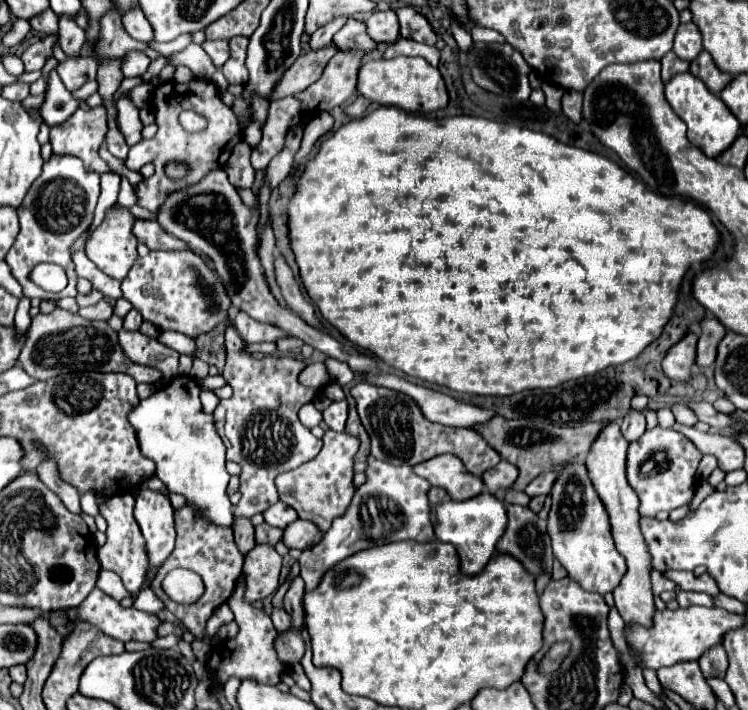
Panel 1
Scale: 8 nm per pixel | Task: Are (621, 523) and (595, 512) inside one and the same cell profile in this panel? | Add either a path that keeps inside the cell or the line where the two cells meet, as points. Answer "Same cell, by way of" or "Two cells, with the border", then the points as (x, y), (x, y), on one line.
Two cells, with the border (585, 463), (592, 486), (596, 489), (597, 495), (608, 511), (611, 533), (616, 548), (624, 556), (627, 564), (627, 572), (622, 578)

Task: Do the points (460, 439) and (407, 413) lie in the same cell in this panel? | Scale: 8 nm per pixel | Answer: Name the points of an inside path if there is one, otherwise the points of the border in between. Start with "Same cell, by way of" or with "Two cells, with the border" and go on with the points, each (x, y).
Same cell, by way of (437, 428)

